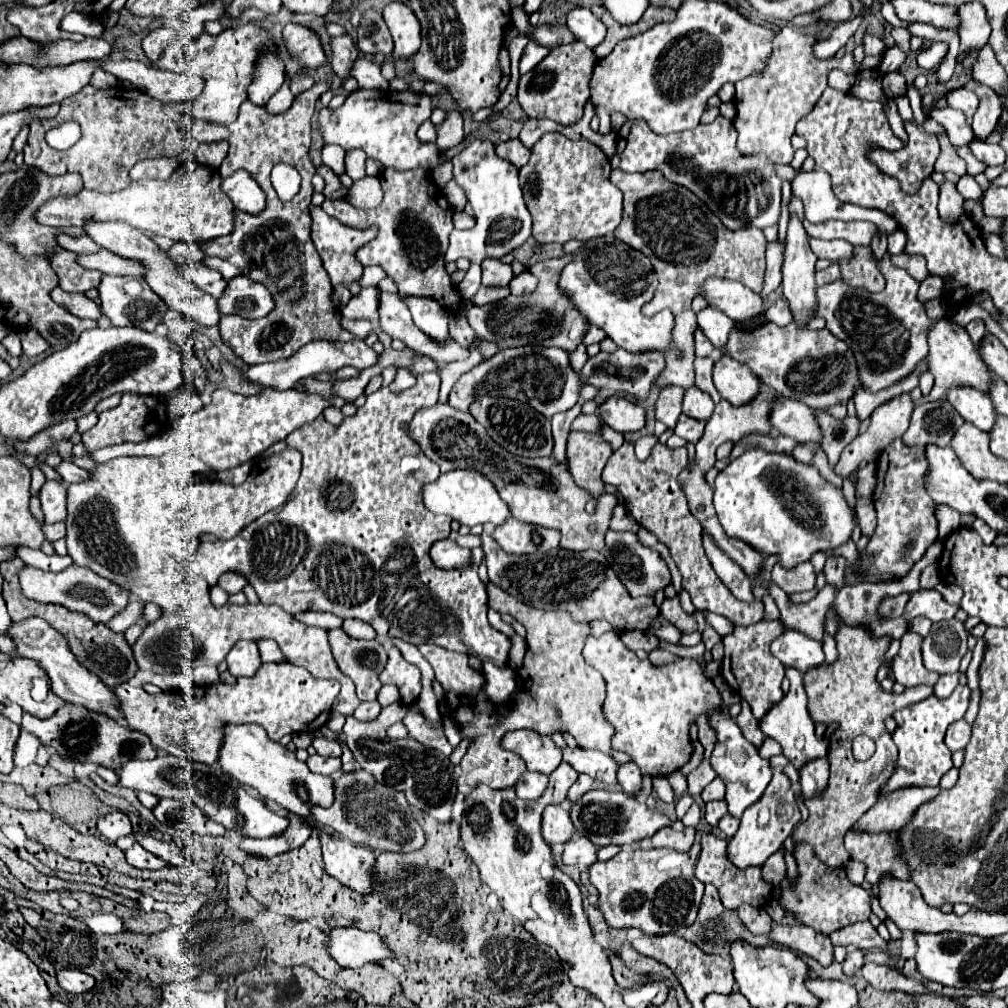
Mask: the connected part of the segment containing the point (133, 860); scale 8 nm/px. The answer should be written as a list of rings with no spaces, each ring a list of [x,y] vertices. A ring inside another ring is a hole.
[[[133,843],[127,851],[125,851],[125,857],[127,861],[133,865],[133,867],[139,867],[139,869],[161,869],[165,867],[165,863],[155,857],[153,853],[149,853],[147,849],[143,849],[139,843]]]

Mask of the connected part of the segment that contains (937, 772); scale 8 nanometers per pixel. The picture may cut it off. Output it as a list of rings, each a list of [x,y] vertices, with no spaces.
[[[957,685],[957,689],[947,699],[927,697],[919,703],[913,703],[893,715],[897,721],[897,729],[893,733],[893,741],[899,749],[899,759],[893,777],[889,779],[889,785],[883,793],[889,793],[893,789],[899,789],[903,785],[917,785],[917,787],[935,787],[939,785],[939,779],[953,767],[951,763],[951,749],[945,745],[945,729],[955,720],[963,718],[969,707],[971,689],[969,685]]]

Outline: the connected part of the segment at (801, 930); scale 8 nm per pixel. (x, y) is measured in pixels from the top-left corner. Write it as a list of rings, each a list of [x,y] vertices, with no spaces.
[[[775,925],[771,931],[771,941],[791,951],[799,951],[807,957],[813,957],[823,967],[833,963],[833,945],[827,935],[821,935],[805,925]]]

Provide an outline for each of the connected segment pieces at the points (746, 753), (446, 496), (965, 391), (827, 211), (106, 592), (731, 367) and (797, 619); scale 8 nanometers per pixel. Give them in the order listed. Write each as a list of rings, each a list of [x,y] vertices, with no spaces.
[[[715,707],[709,709],[707,715],[711,715],[711,727],[717,731],[717,743],[715,743],[715,749],[713,749],[713,755],[711,755],[711,765],[727,787],[725,801],[729,803],[729,813],[733,817],[741,817],[743,811],[763,795],[767,783],[771,781],[769,761],[763,759],[759,755],[757,747],[751,745],[741,735],[741,729],[735,725],[735,721],[731,717],[727,717],[725,713],[717,713]]]
[[[463,469],[463,471],[443,473],[443,475],[439,475],[437,481],[425,483],[421,489],[421,495],[423,495],[423,505],[429,511],[433,511],[437,515],[449,515],[467,527],[473,527],[479,523],[481,525],[485,525],[485,523],[501,525],[509,517],[509,507],[497,495],[495,487],[481,473],[475,473],[475,471]]]
[[[953,387],[947,391],[947,401],[965,421],[983,431],[991,431],[997,413],[983,391],[977,391],[973,387]]]
[[[815,169],[811,173],[805,173],[805,171],[797,171],[795,179],[793,179],[793,195],[801,197],[803,199],[803,205],[805,205],[805,213],[809,213],[809,219],[817,219],[819,221],[829,221],[829,219],[841,219],[841,221],[873,221],[881,233],[889,235],[897,229],[897,221],[893,221],[893,217],[889,217],[887,213],[881,213],[879,209],[861,209],[857,205],[851,205],[851,203],[843,203],[835,197],[835,193],[831,191],[831,179],[829,179],[829,173],[821,171],[821,169]]]
[[[71,565],[65,571],[59,573],[49,573],[49,571],[41,571],[35,567],[25,567],[19,573],[19,581],[21,581],[21,589],[23,595],[27,595],[33,601],[39,603],[55,603],[55,605],[63,605],[69,611],[75,613],[85,613],[87,617],[91,617],[97,623],[107,625],[115,615],[119,615],[127,603],[129,603],[129,591],[121,589],[119,585],[113,585],[111,581],[105,581],[101,575],[83,569],[83,567],[75,567]]]
[[[721,355],[713,365],[713,381],[717,391],[723,399],[731,405],[745,405],[749,403],[759,389],[757,375],[727,355]]]
[[[769,581],[767,595],[775,599],[775,603],[781,611],[781,621],[789,629],[803,631],[805,635],[821,641],[821,637],[823,637],[823,619],[829,615],[829,607],[833,603],[833,597],[837,595],[835,585],[827,583],[817,593],[817,597],[813,597],[807,603],[793,603],[789,599],[789,595],[783,589],[779,589],[779,585],[775,581]]]

